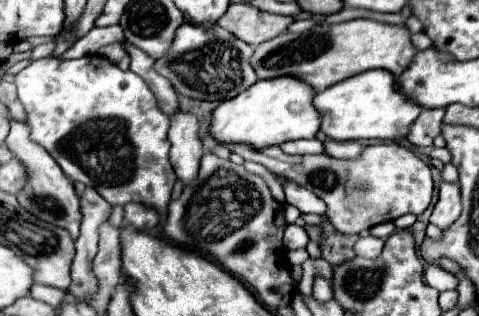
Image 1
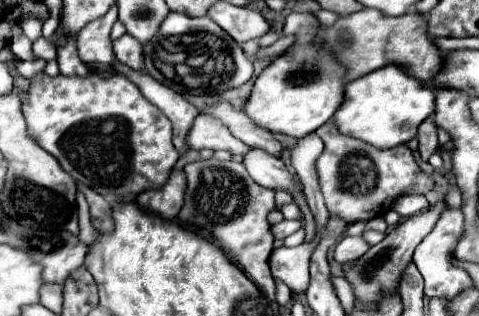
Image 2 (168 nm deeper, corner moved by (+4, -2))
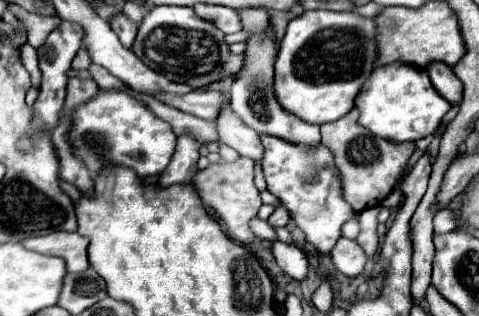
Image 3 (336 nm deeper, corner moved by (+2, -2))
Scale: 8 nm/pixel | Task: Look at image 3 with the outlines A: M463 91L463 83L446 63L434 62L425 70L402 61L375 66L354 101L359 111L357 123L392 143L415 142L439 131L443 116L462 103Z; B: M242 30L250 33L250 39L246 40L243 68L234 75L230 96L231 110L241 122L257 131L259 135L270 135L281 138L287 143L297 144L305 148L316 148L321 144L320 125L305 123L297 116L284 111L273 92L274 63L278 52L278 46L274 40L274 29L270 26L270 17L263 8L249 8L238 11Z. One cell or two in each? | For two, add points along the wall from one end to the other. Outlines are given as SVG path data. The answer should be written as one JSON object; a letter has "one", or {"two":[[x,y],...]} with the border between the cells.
{"A":{"two":[[423,70],[427,73],[432,86],[452,106]]},"B":"one"}

